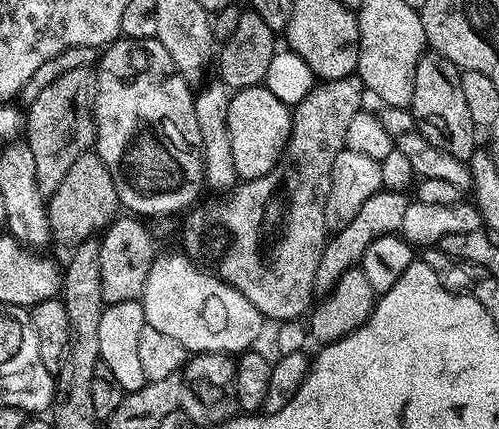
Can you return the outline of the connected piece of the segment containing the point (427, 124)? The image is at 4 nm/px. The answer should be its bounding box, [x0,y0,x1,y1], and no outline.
[408,53,476,161]

